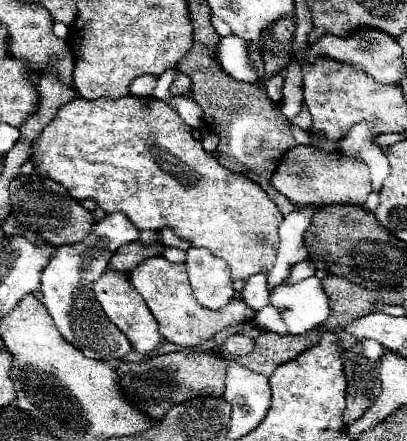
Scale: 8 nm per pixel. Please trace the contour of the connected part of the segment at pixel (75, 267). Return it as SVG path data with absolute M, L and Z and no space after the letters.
M113 212L105 220L97 222L93 234L89 234L85 240L69 246L59 246L57 254L41 274L41 294L47 312L55 320L55 326L61 332L61 336L69 344L79 348L87 358L103 362L121 360L125 354L133 350L127 336L105 316L101 306L97 304L91 290L91 280L97 280L101 276L101 272L107 268L109 258L119 246L133 242L135 238L135 224L123 212Z

